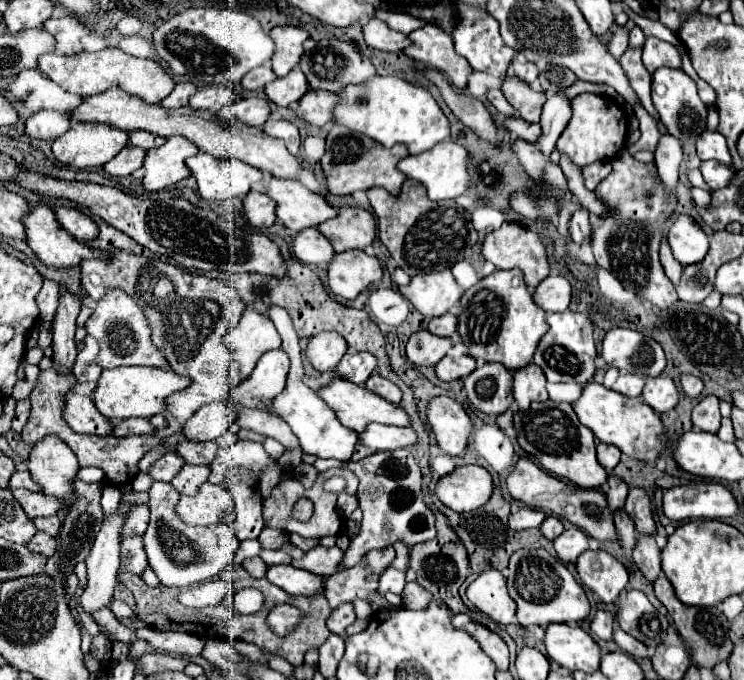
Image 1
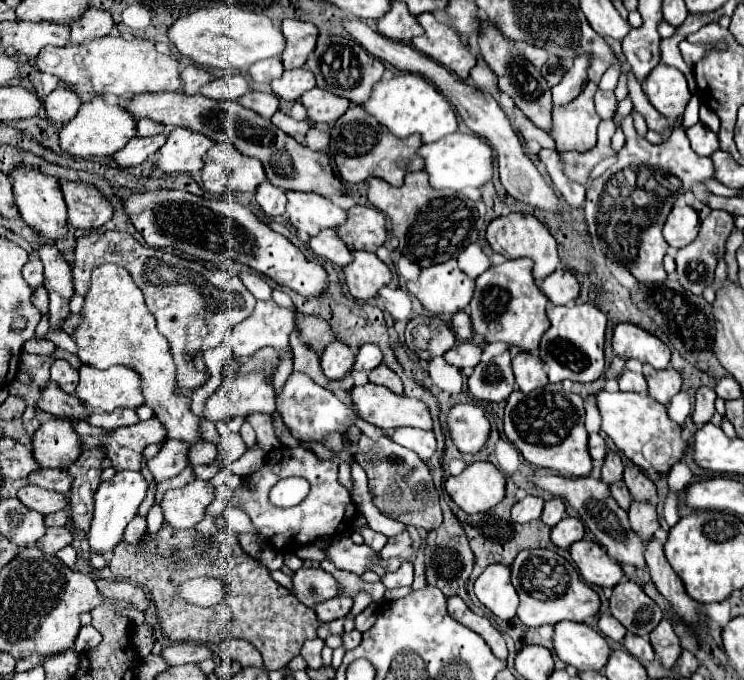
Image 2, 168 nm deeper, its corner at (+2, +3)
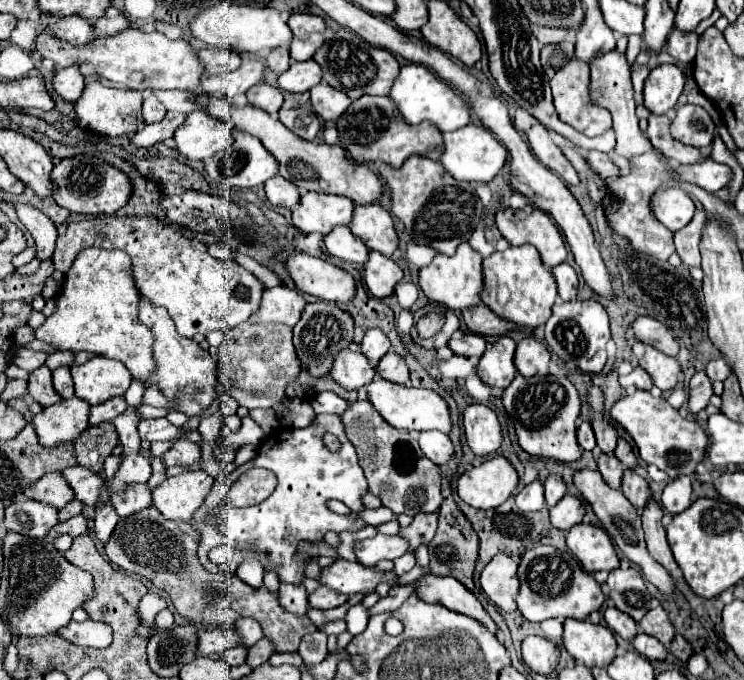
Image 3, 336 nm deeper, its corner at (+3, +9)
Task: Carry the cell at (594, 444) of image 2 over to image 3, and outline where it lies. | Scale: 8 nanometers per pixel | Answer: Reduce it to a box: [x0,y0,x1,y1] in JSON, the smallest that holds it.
[578,421,596,451]

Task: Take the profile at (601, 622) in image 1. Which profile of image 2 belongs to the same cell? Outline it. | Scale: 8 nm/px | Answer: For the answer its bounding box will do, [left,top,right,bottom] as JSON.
[599,613,627,641]

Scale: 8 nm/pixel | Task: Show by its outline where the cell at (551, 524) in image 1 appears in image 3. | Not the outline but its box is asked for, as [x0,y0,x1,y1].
[544,475,566,507]

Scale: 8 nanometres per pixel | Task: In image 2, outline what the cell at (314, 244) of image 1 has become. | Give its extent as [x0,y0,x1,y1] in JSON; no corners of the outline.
[311,229,353,267]

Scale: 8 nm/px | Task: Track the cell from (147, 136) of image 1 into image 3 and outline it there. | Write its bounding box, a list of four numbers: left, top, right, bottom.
[142,95,166,123]

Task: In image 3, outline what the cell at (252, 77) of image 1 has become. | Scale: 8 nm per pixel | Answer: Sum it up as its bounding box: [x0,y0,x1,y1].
[266,49,290,75]

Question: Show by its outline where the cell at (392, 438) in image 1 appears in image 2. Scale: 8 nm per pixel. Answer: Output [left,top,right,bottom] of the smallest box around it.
[391,427,437,461]

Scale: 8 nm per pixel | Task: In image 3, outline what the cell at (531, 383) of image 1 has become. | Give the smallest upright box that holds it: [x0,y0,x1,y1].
[514,337,550,377]

